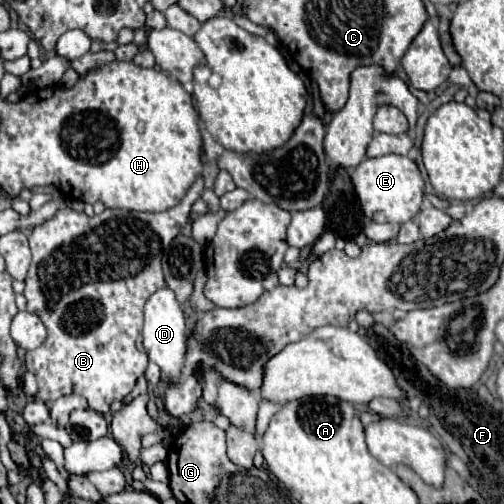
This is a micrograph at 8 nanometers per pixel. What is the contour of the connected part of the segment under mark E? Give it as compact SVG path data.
M384 155L376 159L364 159L350 171L354 191L360 199L360 207L370 221L376 223L406 223L420 211L424 197L424 181L414 161L402 155Z

